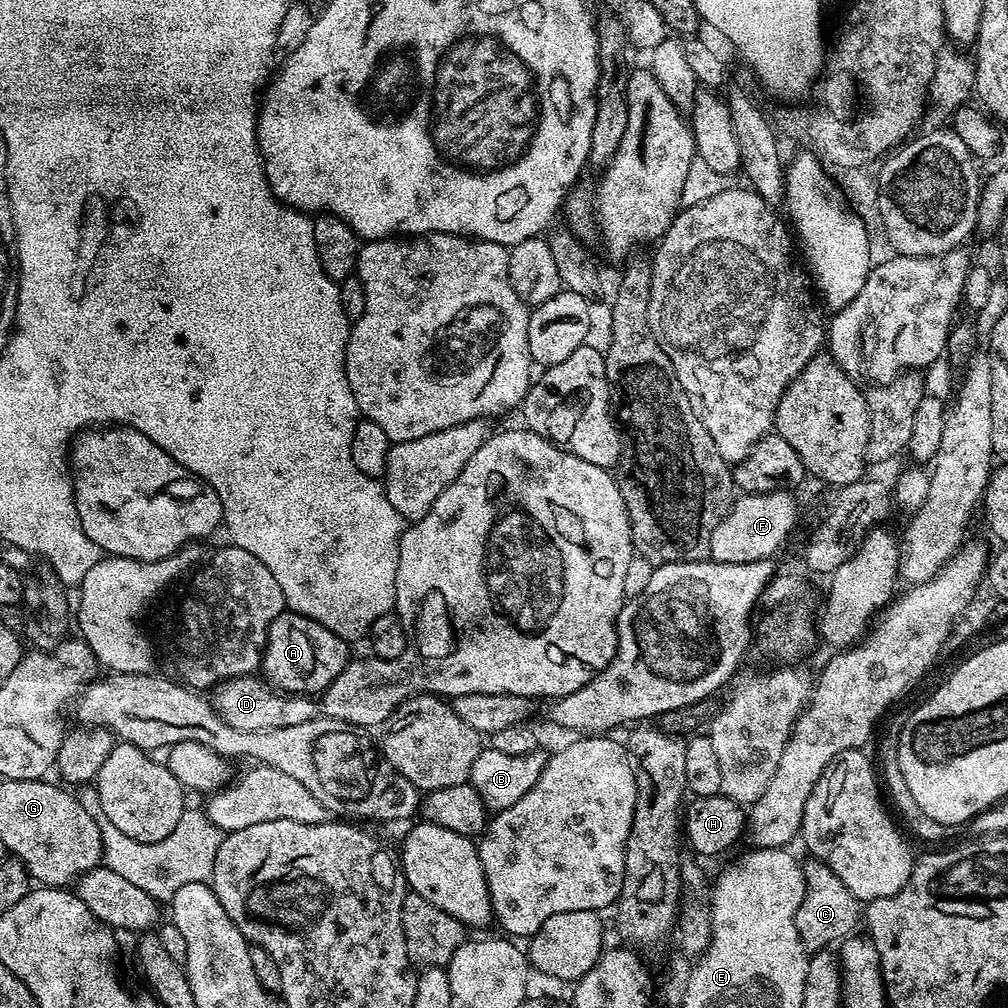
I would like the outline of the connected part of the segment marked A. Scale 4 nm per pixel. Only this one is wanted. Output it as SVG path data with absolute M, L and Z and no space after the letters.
M285 610L268 628L268 641L264 644L264 659L262 661L262 676L271 687L293 694L320 694L325 688L342 674L342 670L350 659L349 641L343 640L338 634L326 630L318 622L314 622L305 616L299 616L297 612Z

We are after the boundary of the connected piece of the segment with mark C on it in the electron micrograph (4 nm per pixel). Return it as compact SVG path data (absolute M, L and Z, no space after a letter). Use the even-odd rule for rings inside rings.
M808 858L803 861L806 890L802 898L802 906L798 906L796 925L798 938L809 953L819 952L832 946L832 943L843 941L857 931L856 923L861 923L862 908L856 896L842 886L842 878L830 870L821 860ZM860 907L860 908L859 908Z

